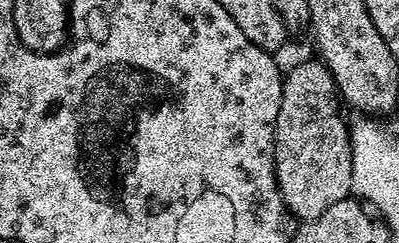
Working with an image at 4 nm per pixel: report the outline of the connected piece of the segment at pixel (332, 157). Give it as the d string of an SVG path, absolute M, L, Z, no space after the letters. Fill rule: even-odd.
M320 60L301 61L284 74L281 82L281 106L277 126L273 128L273 174L277 176L277 192L285 202L286 210L297 216L298 222L319 219L327 207L346 200L352 194L351 143L346 118L341 118L339 94L332 74Z

